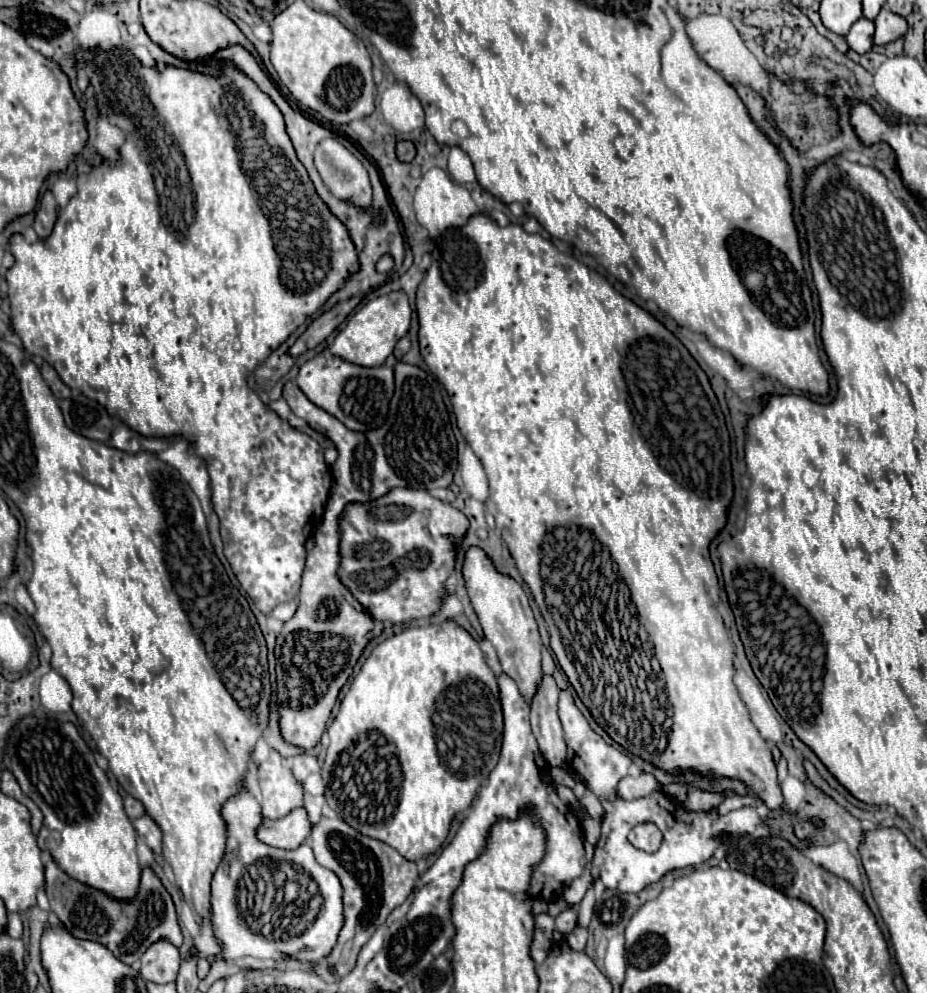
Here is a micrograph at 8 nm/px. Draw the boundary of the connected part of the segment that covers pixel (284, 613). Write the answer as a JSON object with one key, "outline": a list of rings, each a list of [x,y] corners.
{"outline":[[[294,599],[294,601],[288,601],[288,603],[282,603],[282,605],[278,605],[274,611],[272,611],[272,615],[276,617],[276,619],[280,619],[280,621],[290,621],[292,617],[294,617],[294,611],[298,609],[298,601]]]}

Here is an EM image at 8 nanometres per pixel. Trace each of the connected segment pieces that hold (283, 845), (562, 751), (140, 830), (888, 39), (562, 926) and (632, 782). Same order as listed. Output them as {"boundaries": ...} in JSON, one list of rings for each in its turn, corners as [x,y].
{"boundaries":[[[[294,809],[282,819],[270,821],[264,819],[258,829],[258,839],[280,849],[298,849],[302,843],[310,839],[312,823],[308,819],[306,809]]],[[[544,675],[540,691],[530,701],[532,707],[530,723],[532,723],[532,733],[548,765],[568,769],[566,743],[562,739],[562,725],[558,719],[558,695],[560,689],[556,687],[556,681]]],[[[142,815],[140,819],[134,821],[134,829],[138,833],[138,837],[150,847],[154,849],[156,855],[162,853],[162,833],[158,829],[158,825],[148,817],[148,815]]],[[[882,7],[880,15],[874,19],[876,23],[876,33],[874,33],[874,43],[876,45],[886,45],[902,37],[908,29],[908,23],[904,17],[894,15],[888,7]]],[[[570,907],[570,909],[562,911],[562,913],[556,917],[556,931],[560,931],[562,935],[568,935],[568,933],[576,927],[576,919],[578,919],[576,907]]],[[[642,773],[640,777],[624,777],[620,783],[618,783],[618,791],[616,795],[620,799],[626,799],[626,801],[632,801],[632,799],[640,799],[640,797],[646,797],[650,793],[654,793],[658,789],[658,783],[652,775],[648,773]]]]}

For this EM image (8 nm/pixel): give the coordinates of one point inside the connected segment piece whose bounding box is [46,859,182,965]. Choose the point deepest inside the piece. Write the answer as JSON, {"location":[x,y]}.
{"location":[127,929]}

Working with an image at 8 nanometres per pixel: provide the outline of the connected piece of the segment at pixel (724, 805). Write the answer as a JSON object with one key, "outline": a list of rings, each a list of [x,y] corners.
{"outline":[[[734,795],[734,797],[724,799],[724,801],[716,807],[716,811],[722,811],[722,815],[726,815],[726,811],[734,811],[734,809],[740,809],[740,807],[744,807],[744,805],[752,805],[752,803],[760,805],[760,801],[758,801],[754,795],[746,795],[746,797],[738,797],[738,795]]]}

